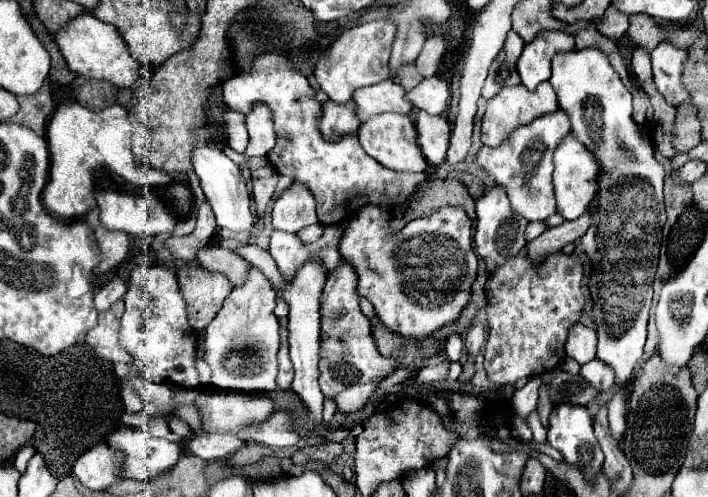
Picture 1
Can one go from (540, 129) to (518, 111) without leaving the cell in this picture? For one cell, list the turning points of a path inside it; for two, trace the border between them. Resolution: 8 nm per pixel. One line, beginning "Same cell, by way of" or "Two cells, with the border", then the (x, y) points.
Two cells, with the border (498, 146), (506, 142), (507, 138), (510, 138), (510, 135), (521, 126), (530, 124), (537, 118), (547, 114), (554, 114), (560, 109)

